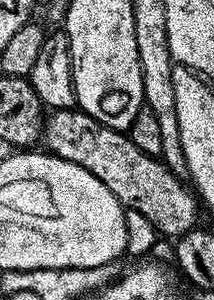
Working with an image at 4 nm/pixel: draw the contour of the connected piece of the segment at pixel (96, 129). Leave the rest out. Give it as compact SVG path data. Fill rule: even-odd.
M79 108L53 110L47 115L44 123L42 142L43 145L48 145L45 146L47 153L54 154L57 158L66 160L70 164L78 164L78 168L86 168L86 172L90 172L90 176L98 176L98 180L102 180L102 184L106 184L106 188L110 188L110 192L114 192L114 196L124 205L125 210L142 212L142 216L146 216L146 220L150 220L150 224L154 224L157 235L164 237L165 234L169 240L175 240L181 238L186 232L190 232L197 225L198 198L186 185L185 179L181 175L175 174L160 158L146 156L146 152L141 152L125 131L110 128L106 124L94 120L94 116L84 113Z

